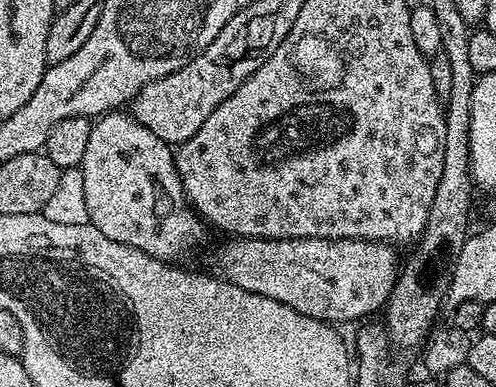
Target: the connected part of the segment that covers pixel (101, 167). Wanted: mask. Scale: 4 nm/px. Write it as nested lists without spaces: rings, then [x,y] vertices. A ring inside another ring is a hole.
[[[114,110],[105,113],[104,116],[98,116],[92,121],[92,126],[91,139],[87,142],[87,150],[83,153],[83,162],[80,166],[81,173],[83,174],[83,198],[87,198],[89,223],[95,226],[95,230],[107,234],[107,238],[111,238],[111,242],[123,242],[123,246],[131,246],[132,248],[143,250],[143,254],[153,256],[156,260],[177,262],[180,261],[180,256],[191,255],[204,242],[207,225],[198,216],[197,210],[190,206],[189,199],[185,197],[185,191],[177,173],[175,152],[171,145],[163,142],[163,138],[155,138],[155,134],[151,134],[151,130],[147,130],[147,126],[140,124],[134,116],[125,110]]]

